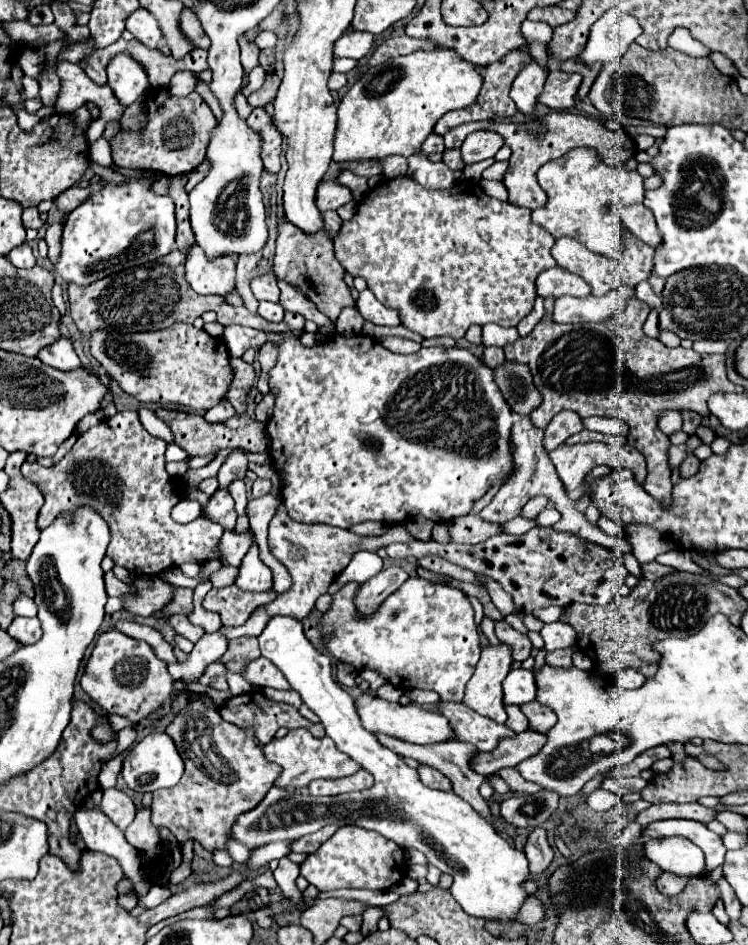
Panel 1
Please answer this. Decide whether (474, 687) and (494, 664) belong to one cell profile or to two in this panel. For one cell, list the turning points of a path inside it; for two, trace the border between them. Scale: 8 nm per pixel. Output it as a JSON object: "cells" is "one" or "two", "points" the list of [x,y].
{"cells":"one","points":[[487,677]]}

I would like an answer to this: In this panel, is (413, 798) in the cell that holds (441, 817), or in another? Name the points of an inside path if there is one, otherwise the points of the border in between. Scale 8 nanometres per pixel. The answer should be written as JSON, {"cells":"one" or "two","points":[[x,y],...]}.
{"cells":"one","points":[[428,809]]}

